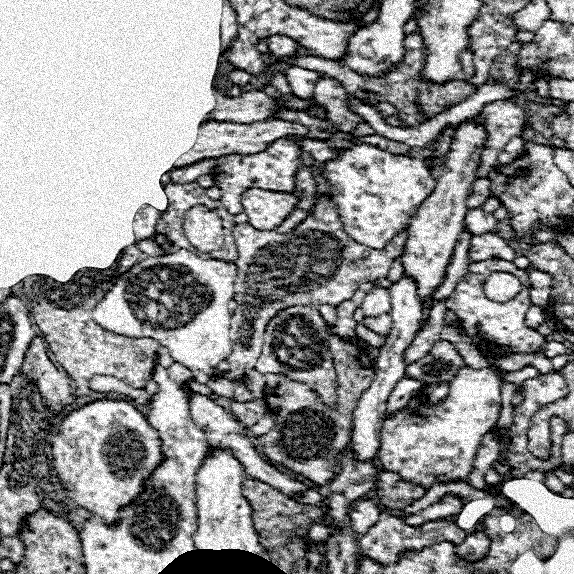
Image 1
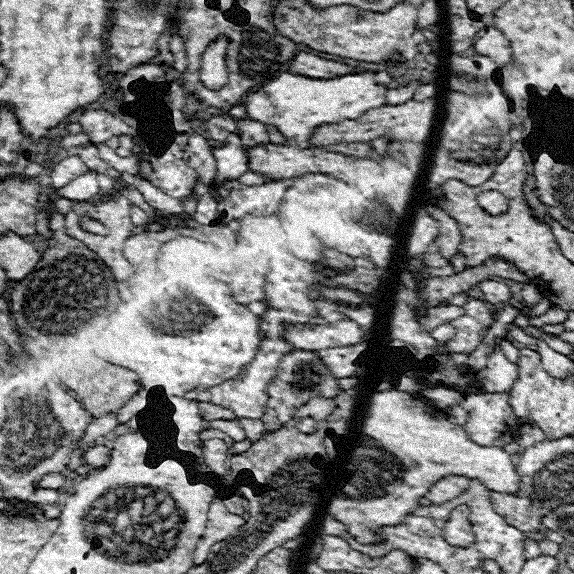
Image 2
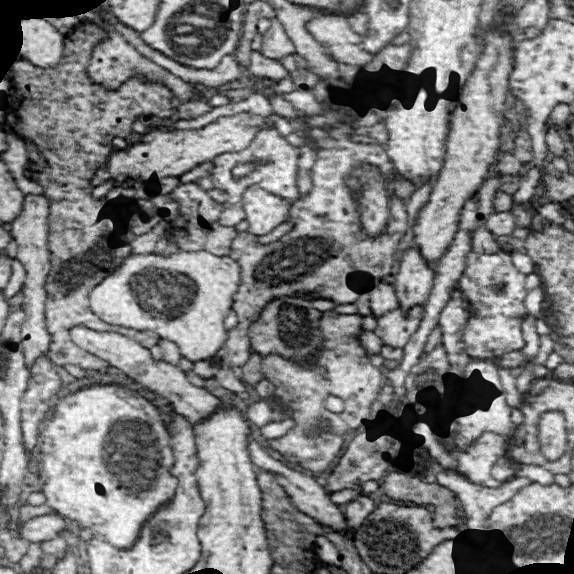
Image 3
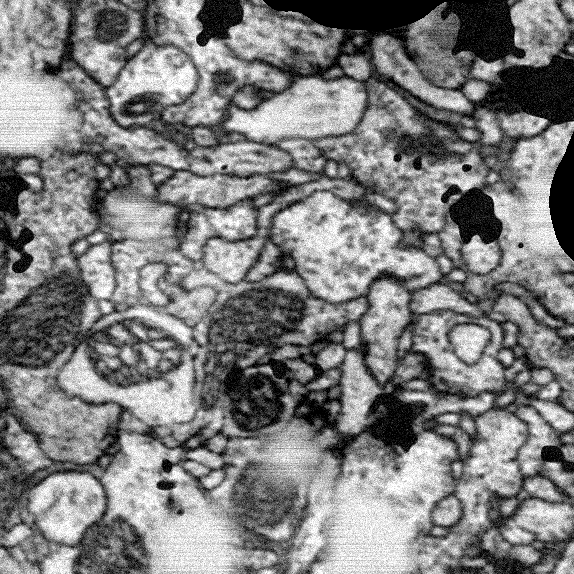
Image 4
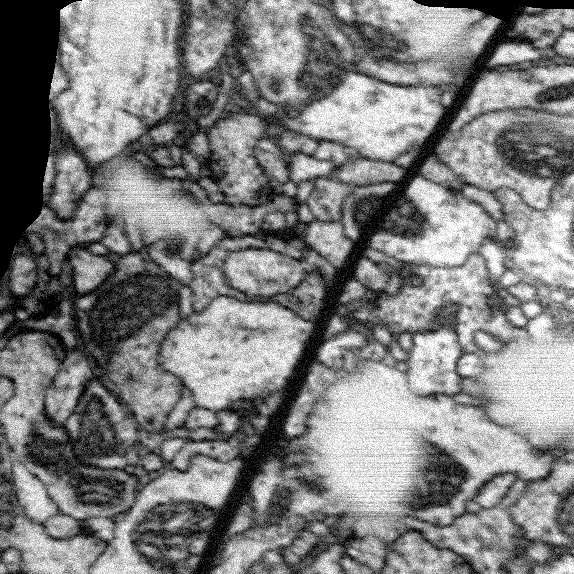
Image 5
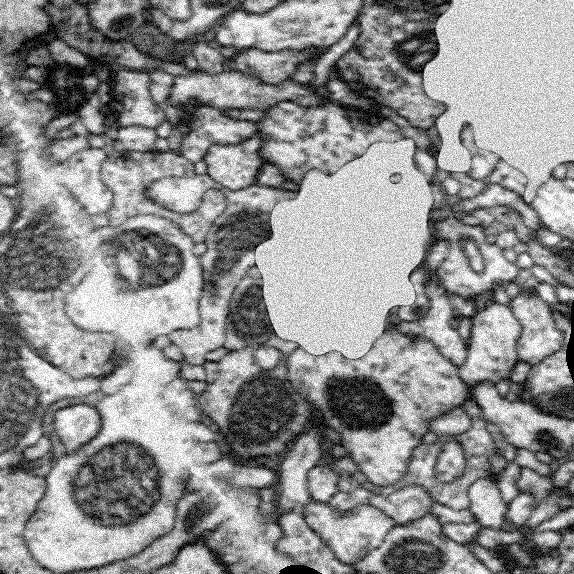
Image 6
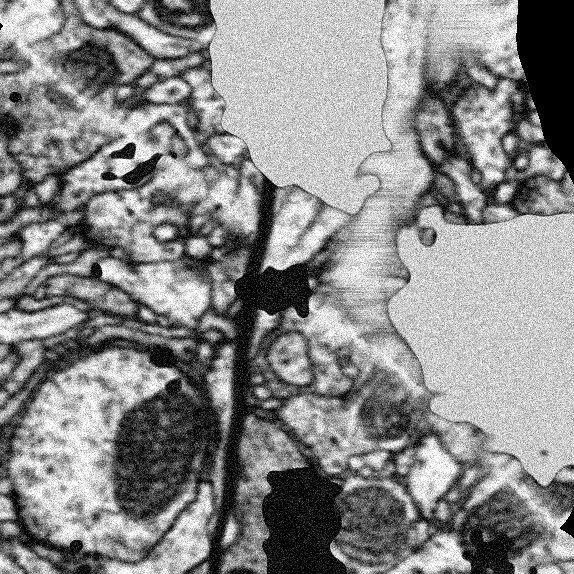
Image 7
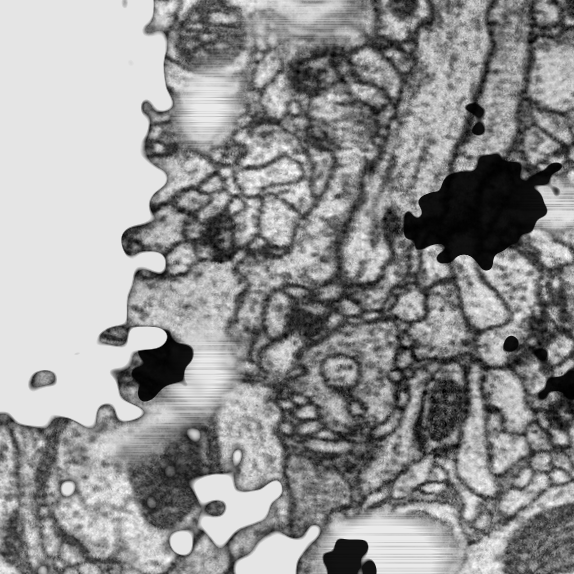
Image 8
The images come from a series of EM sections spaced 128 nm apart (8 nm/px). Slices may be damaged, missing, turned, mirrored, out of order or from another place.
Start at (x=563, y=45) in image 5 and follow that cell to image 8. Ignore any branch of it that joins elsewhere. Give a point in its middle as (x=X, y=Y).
(x=547, y=14)

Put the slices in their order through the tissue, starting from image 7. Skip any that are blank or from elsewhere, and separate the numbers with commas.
7, 8, 3, 1, 4, 6, 2, 5

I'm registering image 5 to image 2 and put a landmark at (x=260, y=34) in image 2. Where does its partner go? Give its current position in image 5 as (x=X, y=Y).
(x=326, y=39)

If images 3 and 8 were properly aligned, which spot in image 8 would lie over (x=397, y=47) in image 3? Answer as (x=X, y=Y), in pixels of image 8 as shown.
(x=407, y=54)

